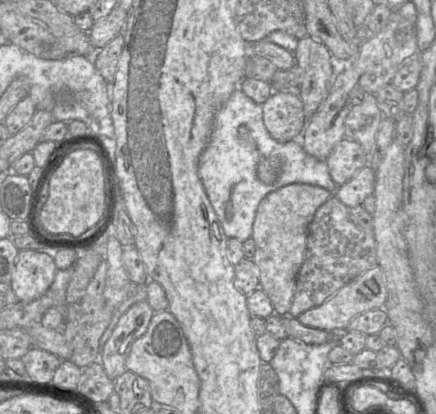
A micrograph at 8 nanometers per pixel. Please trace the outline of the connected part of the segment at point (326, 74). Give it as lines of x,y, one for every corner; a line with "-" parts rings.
307,35
298,41
294,51
296,64
302,69
299,96
307,119
318,110
334,81
329,49
320,41

